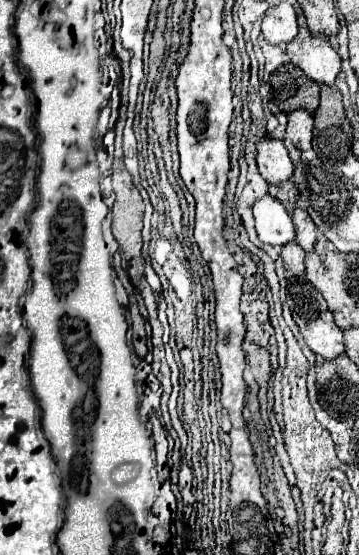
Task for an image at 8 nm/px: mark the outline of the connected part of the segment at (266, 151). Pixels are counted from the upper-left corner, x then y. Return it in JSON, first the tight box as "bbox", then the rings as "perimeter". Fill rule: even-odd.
{"bbox":[256,138,294,186],"perimeter":[[[272,138],[260,140],[256,162],[258,162],[258,170],[260,170],[262,178],[272,186],[280,186],[280,184],[292,180],[292,176],[294,176],[294,166],[292,166],[290,154],[288,154],[286,146],[278,140],[272,140]]]}

